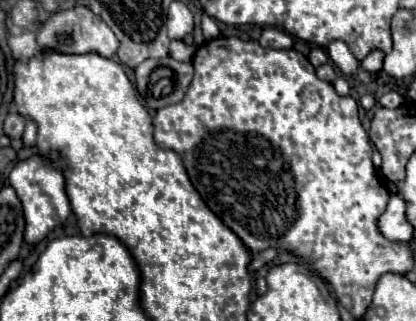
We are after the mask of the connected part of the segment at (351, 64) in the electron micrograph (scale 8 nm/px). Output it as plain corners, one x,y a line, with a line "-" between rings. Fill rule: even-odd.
332,40
328,44
328,54
330,54
332,62
342,70
342,74
350,76
350,74
356,72
358,60
354,58
354,54
348,50
348,46
342,40

